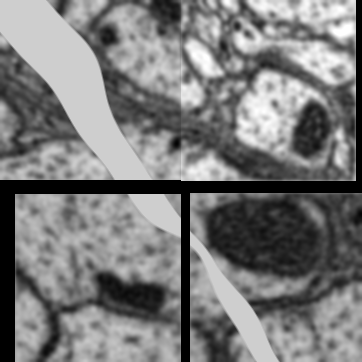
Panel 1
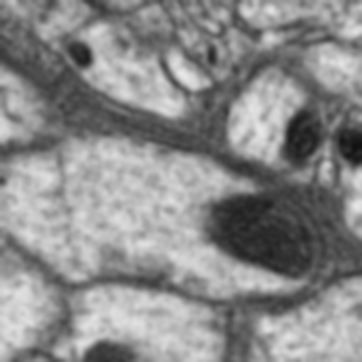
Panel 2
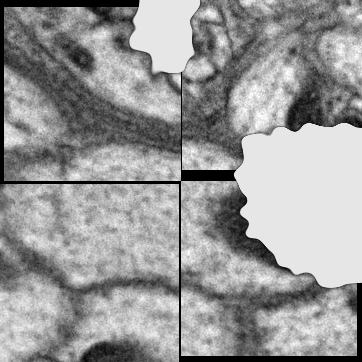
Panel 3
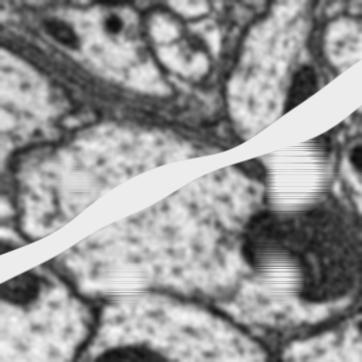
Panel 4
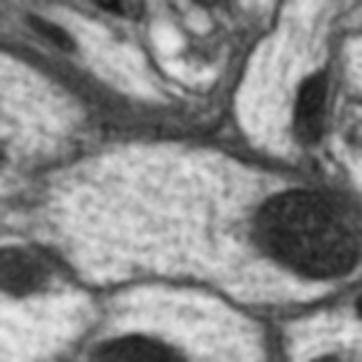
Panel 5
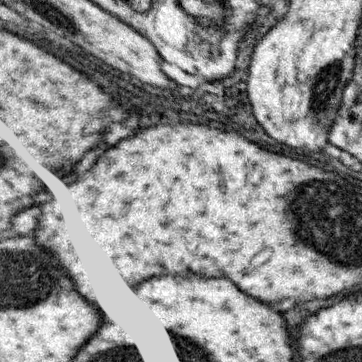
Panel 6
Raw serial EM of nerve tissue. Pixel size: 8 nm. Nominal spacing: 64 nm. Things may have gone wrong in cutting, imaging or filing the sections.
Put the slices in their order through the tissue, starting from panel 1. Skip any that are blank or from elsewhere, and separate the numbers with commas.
1, 2, 3, 4, 5, 6

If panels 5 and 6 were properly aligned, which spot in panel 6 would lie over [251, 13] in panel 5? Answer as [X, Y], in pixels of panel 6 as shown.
[256, 10]

